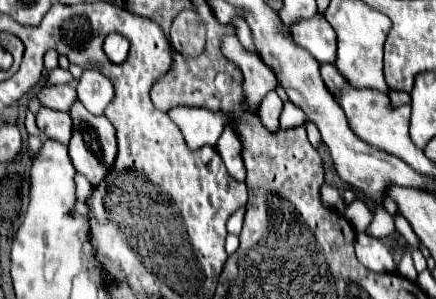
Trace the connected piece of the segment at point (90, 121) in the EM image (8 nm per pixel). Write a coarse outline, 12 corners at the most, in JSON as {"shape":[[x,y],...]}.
{"shape":[[71,107],[69,157],[77,173],[97,185],[117,155],[115,127]]}

